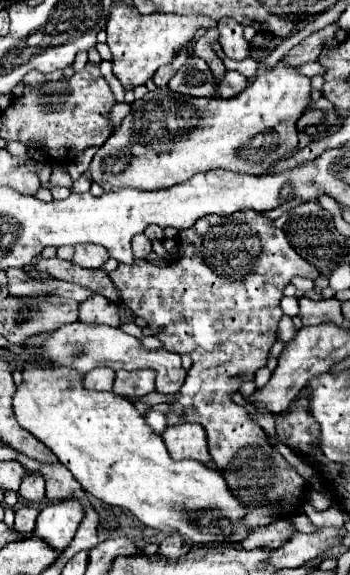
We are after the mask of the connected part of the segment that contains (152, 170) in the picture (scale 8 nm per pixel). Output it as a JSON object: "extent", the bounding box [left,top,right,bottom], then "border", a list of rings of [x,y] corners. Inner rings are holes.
{"extent":[90,60,310,192],"border":[[[278,60],[274,66],[260,68],[250,86],[234,98],[186,98],[182,94],[174,94],[168,86],[156,88],[132,104],[130,114],[122,120],[118,130],[114,130],[106,144],[98,148],[90,162],[90,176],[106,192],[114,192],[118,188],[166,190],[190,180],[198,172],[216,168],[260,176],[270,170],[276,160],[298,148],[296,122],[310,104],[310,92],[310,78],[302,76],[298,66],[290,66],[284,60]]]}

